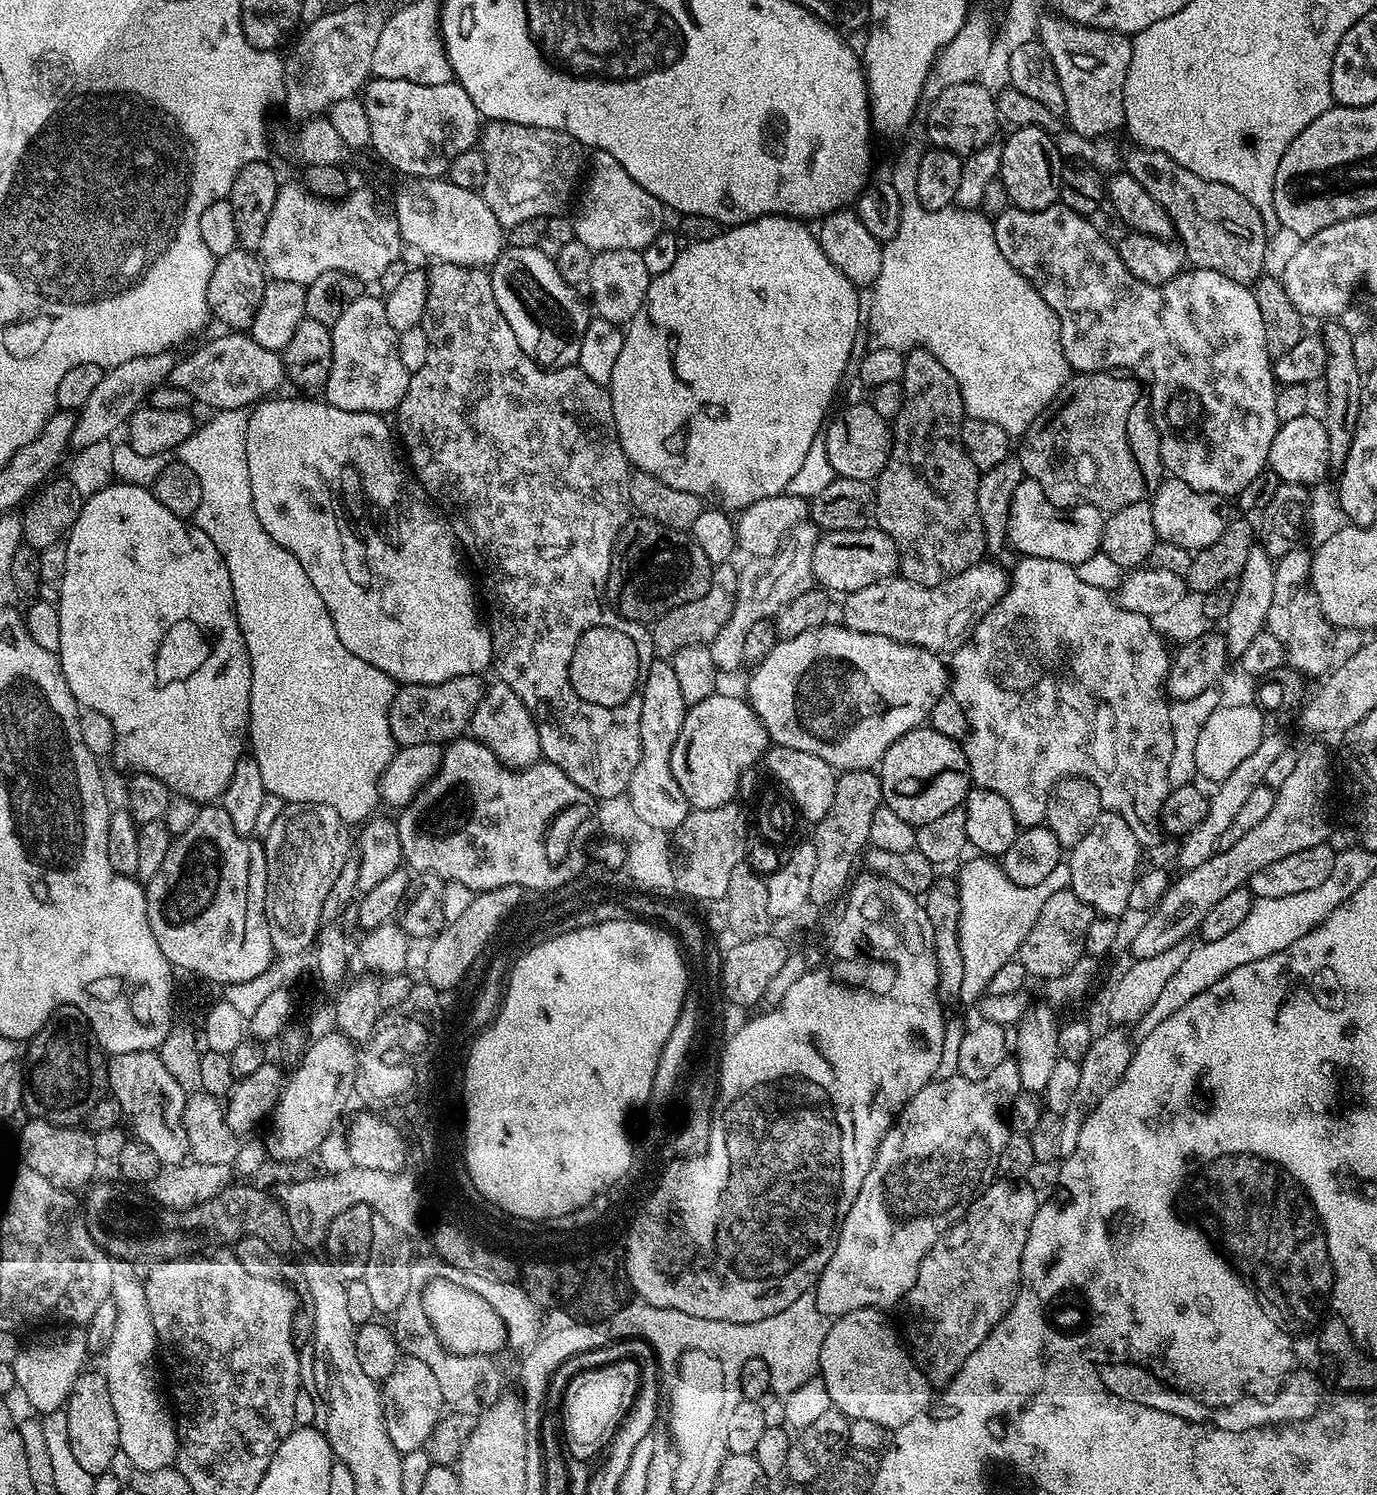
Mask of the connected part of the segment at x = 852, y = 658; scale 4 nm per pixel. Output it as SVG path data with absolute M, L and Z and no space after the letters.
M832 622L813 632L798 634L798 638L793 640L780 640L774 646L774 650L770 650L770 654L766 654L766 658L751 669L752 677L748 680L746 699L758 714L762 726L768 732L769 741L773 745L794 750L806 750L806 754L818 754L818 758L822 758L837 770L843 770L843 768L875 769L891 744L898 742L898 738L902 738L902 734L906 734L912 728L921 727L927 721L928 713L932 711L934 702L949 691L950 672L945 661L943 664L940 661L943 659L935 652L928 652L913 644L899 644L890 638L882 638L878 634L862 634L858 630L850 630L839 623L836 624Z

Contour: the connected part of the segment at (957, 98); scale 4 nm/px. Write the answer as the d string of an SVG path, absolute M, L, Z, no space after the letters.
M980 82L951 85L928 108L927 135L937 149L952 151L963 158L993 143L998 125L997 97Z

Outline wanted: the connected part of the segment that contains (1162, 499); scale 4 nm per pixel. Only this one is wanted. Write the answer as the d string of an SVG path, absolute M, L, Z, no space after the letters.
M1168 478L1163 484L1164 481L1158 488L1160 496L1153 495L1150 500L1154 508L1154 530L1159 539L1174 542L1174 546L1182 546L1195 554L1210 546L1210 542L1218 542L1218 538L1222 538L1222 530L1228 525L1229 517L1224 516L1225 501L1221 497L1213 492L1194 490L1194 486L1186 486L1186 482L1175 478Z

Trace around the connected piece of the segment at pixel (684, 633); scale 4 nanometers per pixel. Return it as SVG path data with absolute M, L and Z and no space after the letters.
M735 563L715 565L712 569L712 581L710 590L702 594L702 598L694 598L694 602L686 602L682 606L674 606L666 614L662 614L651 625L652 651L657 657L671 658L675 652L683 647L711 645L714 638L718 638L718 630L726 626L728 619L732 617L732 611L736 605L736 591L740 581L740 572L735 568Z

